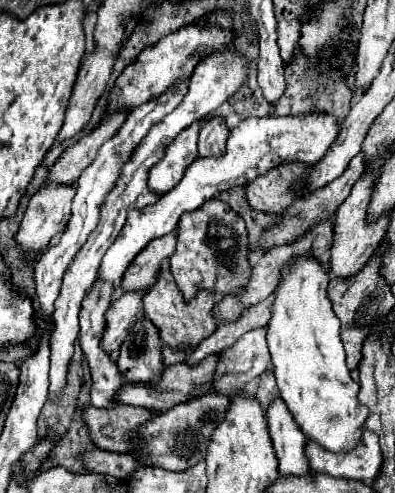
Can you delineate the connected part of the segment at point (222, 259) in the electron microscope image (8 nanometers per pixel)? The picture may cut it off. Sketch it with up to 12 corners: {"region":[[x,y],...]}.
{"region":[[209,199],[179,221],[169,261],[191,301],[243,295],[253,269],[243,217]]}

